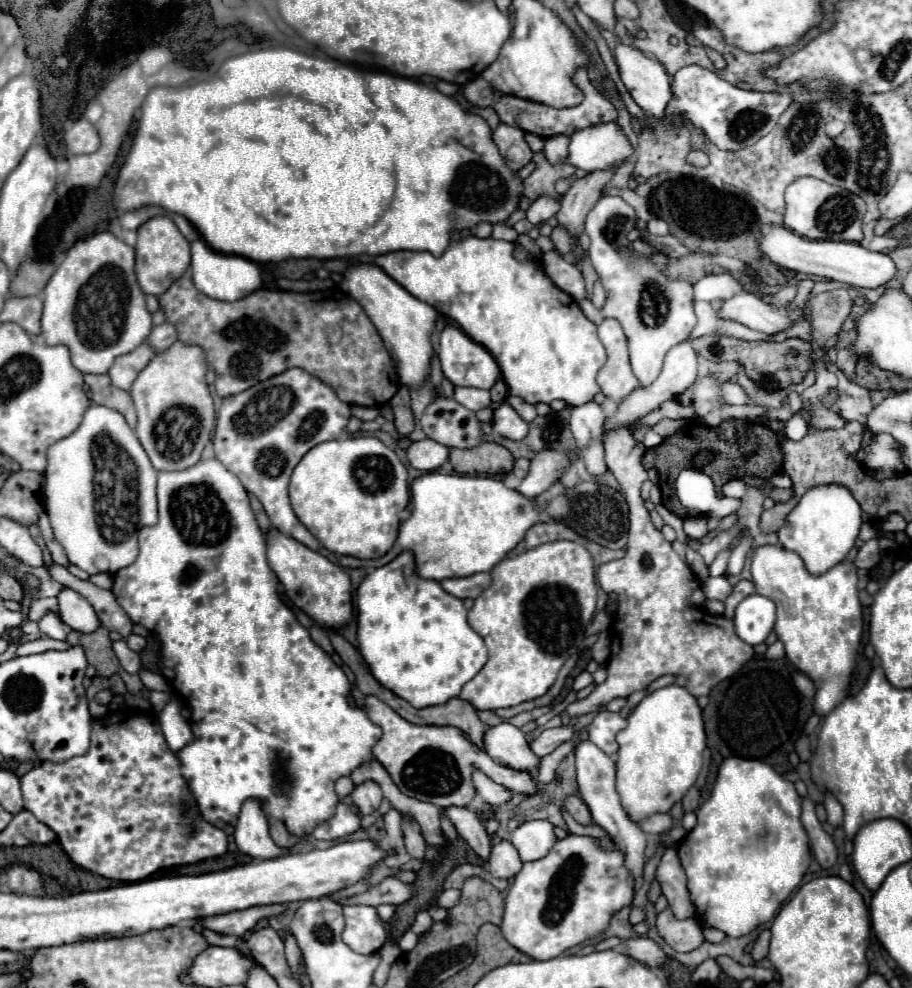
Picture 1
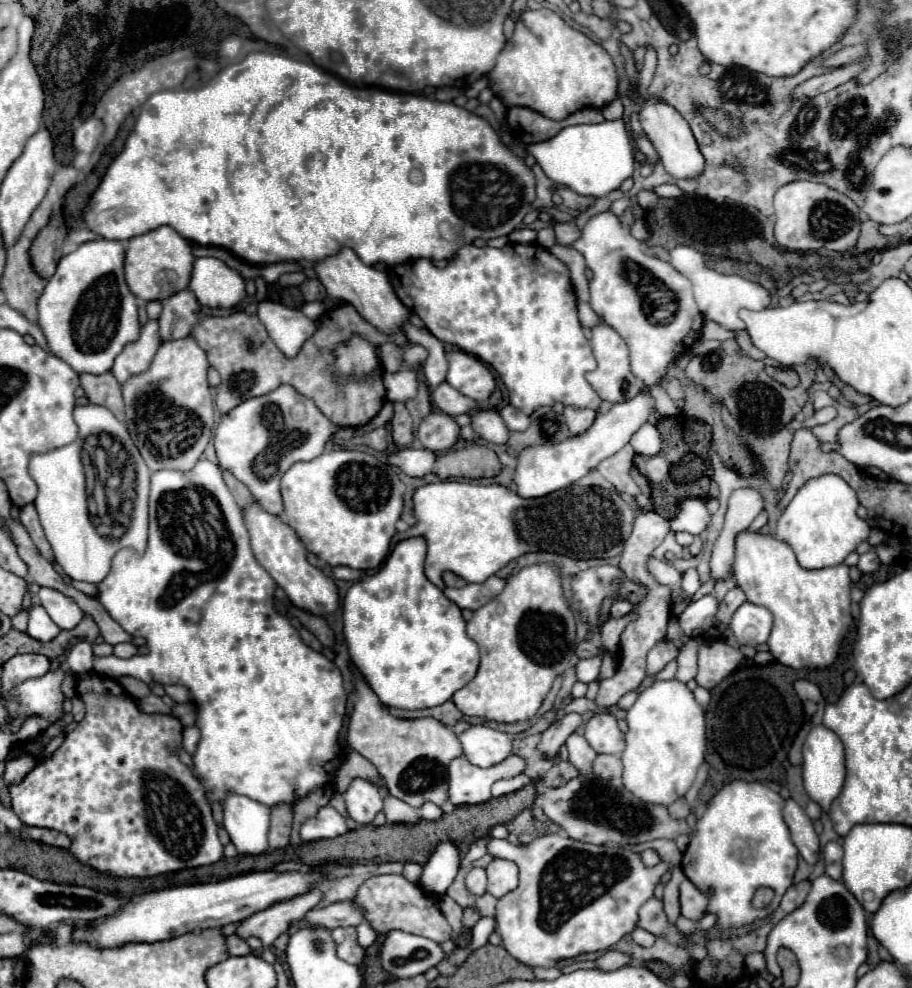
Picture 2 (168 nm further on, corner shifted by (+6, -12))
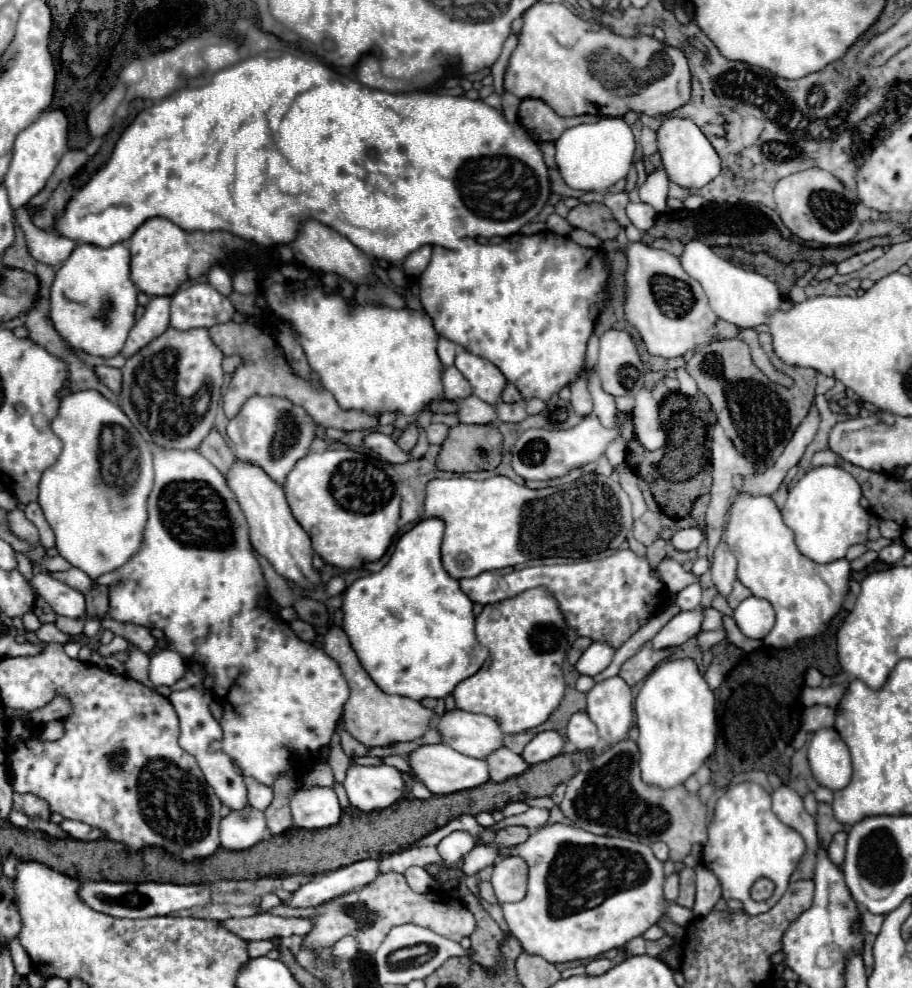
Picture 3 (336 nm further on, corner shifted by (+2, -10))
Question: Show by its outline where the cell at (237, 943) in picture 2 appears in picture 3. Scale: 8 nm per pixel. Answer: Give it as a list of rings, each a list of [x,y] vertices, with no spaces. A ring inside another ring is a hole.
[[[263,940],[263,942],[249,942],[249,944],[247,944],[247,950],[249,950],[249,956],[251,956],[251,958],[265,956],[271,948],[273,948],[273,944],[271,944],[269,940]]]

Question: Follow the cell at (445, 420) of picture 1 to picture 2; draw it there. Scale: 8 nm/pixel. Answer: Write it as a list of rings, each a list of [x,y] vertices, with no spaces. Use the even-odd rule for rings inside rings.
[[[431,412],[417,428],[417,438],[427,450],[447,452],[461,440],[461,428],[453,416],[445,412]]]

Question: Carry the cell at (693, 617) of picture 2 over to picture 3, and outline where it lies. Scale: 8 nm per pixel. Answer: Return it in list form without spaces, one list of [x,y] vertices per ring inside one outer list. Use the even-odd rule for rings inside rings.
[[[703,608],[691,612],[679,612],[651,638],[651,644],[655,650],[681,646],[683,642],[701,632],[701,622],[703,622]]]

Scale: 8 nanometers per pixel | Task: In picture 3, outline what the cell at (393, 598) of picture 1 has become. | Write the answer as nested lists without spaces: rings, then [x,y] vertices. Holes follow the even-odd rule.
[[[441,518],[419,520],[397,540],[383,570],[357,578],[343,594],[343,630],[347,632],[359,662],[385,694],[399,694],[411,700],[445,698],[461,680],[473,676],[489,658],[489,652],[481,648],[475,638],[473,602],[459,588],[459,580],[451,578],[443,568],[443,530],[445,524]]]

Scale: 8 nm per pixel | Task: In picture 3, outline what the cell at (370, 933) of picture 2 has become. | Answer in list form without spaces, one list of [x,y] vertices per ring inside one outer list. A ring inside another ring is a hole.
[[[341,938],[333,948],[331,948],[331,960],[333,962],[349,962],[357,954],[357,942],[353,938]]]

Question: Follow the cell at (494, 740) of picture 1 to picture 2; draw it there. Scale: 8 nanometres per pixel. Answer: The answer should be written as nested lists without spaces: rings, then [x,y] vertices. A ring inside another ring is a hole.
[[[475,724],[459,734],[459,740],[463,744],[465,758],[479,768],[491,768],[503,762],[513,752],[513,742],[509,734],[485,728],[481,724]]]

